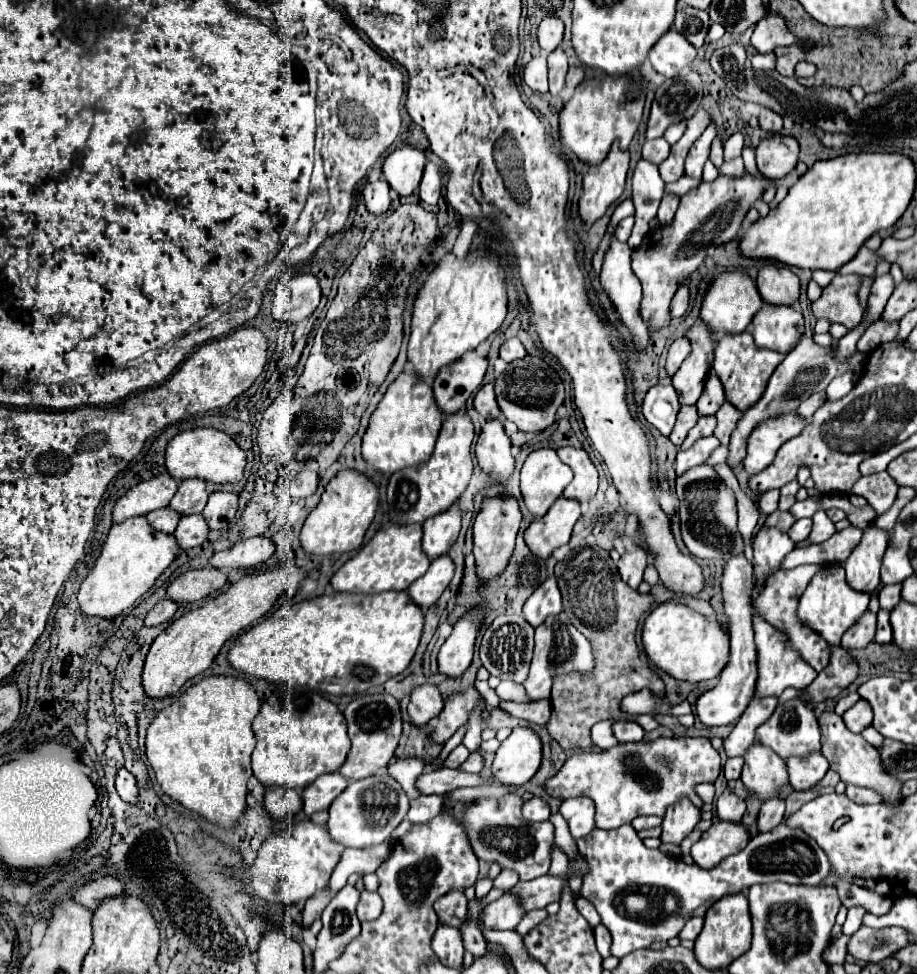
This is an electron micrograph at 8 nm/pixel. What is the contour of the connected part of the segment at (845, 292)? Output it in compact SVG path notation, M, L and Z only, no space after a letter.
M837 274L829 286L823 288L819 300L813 302L815 318L827 318L831 322L839 322L849 330L855 328L863 320L863 306L859 302L861 276Z

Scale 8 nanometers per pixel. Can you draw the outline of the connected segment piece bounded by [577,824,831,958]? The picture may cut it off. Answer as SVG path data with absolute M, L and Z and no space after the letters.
M629 824L615 830L597 828L593 836L579 840L577 848L591 868L583 878L581 896L597 908L601 922L611 932L611 954L617 958L639 948L649 948L653 942L675 938L689 918L705 916L721 896L775 880L811 886L819 884L831 870L827 856L817 842L805 836L805 832L791 830L785 824L779 824L771 832L757 834L741 852L723 858L721 864L711 870L685 864L659 850L647 848Z

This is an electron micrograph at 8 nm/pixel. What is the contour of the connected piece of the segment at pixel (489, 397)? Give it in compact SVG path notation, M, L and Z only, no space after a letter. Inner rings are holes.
M487 384L483 386L477 394L475 394L475 410L481 414L483 420L491 420L491 418L499 418L501 410L497 406L497 400L495 400L495 388L493 384Z

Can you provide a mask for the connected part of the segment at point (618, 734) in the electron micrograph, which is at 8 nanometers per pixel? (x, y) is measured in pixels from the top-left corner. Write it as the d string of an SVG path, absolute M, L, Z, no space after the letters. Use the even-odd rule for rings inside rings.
M615 722L611 728L613 728L613 736L619 742L639 742L645 736L643 728L637 722Z

